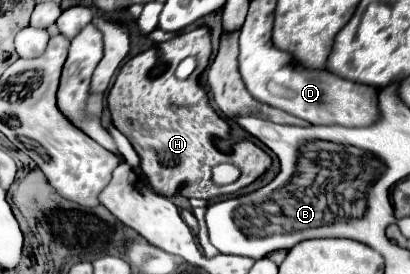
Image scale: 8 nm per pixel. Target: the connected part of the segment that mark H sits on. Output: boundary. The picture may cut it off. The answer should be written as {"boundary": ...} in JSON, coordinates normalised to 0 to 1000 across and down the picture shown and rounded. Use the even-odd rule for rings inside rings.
{"boundary":[[[478,99],[317,208],[298,237],[263,339],[273,449],[317,507],[332,558],[341,566],[341,624],[351,631],[366,682],[400,719],[420,719],[439,682],[444,712],[459,726],[478,719],[512,734],[537,712],[566,712],[624,661],[663,602],[659,566],[624,522],[605,507],[585,507],[576,522],[561,515],[561,456],[517,398],[502,332],[483,303],[483,281],[507,245],[507,230],[507,99]],[[463,201],[478,208],[483,237],[459,288],[434,296],[424,281],[424,252],[449,208]],[[532,595],[576,602],[590,617],[590,646],[566,675],[522,675],[512,617]]]}

